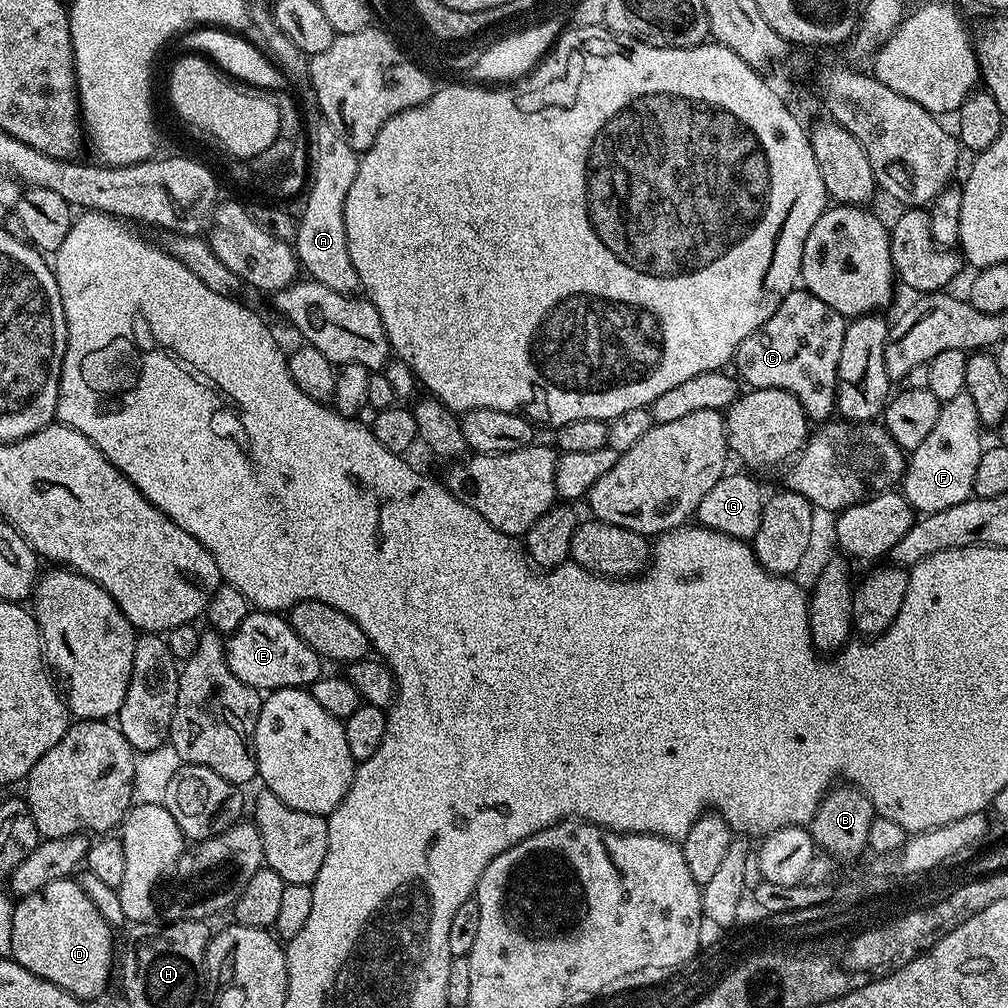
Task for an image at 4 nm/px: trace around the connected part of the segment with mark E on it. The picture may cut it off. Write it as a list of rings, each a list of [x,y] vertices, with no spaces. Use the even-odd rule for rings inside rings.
[[[267,610],[249,611],[248,617],[227,637],[230,670],[246,686],[257,690],[308,688],[322,675],[322,658],[288,625],[283,615]]]

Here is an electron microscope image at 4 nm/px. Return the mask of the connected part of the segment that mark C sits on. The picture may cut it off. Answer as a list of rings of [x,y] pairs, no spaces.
[[[793,290],[782,298],[771,318],[740,343],[734,357],[735,371],[749,389],[786,390],[802,402],[809,421],[827,421],[836,412],[838,358],[842,358],[845,327],[845,316],[826,306],[822,298],[807,290]]]

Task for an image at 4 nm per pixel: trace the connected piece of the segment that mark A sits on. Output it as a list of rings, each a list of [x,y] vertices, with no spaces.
[[[323,122],[317,123],[316,133],[310,136],[310,183],[303,197],[304,209],[298,213],[294,251],[301,269],[322,286],[338,290],[338,294],[350,296],[361,291],[358,270],[350,262],[350,250],[346,246],[346,226],[344,225],[344,207],[346,194],[350,194],[350,185],[354,183],[354,174],[358,174],[360,156],[333,128]]]

